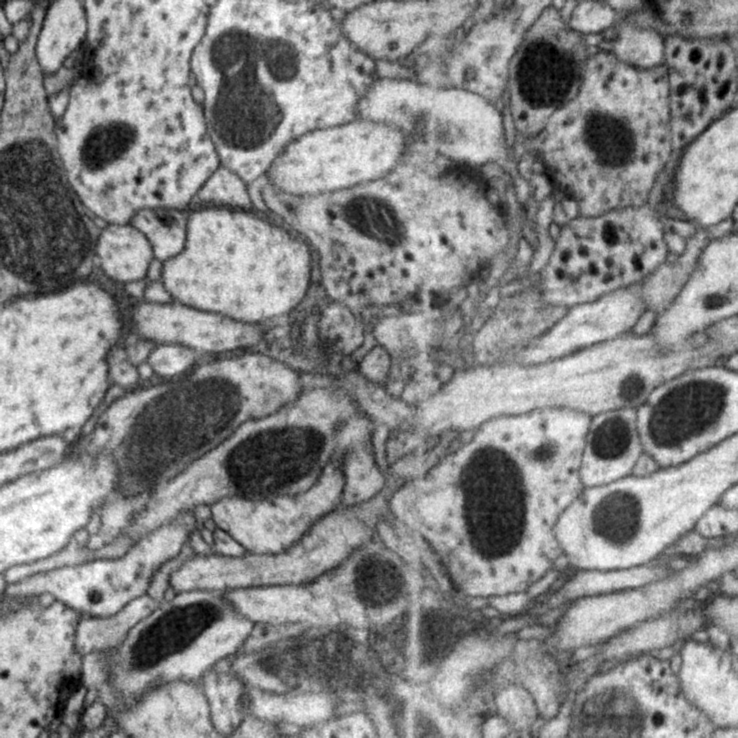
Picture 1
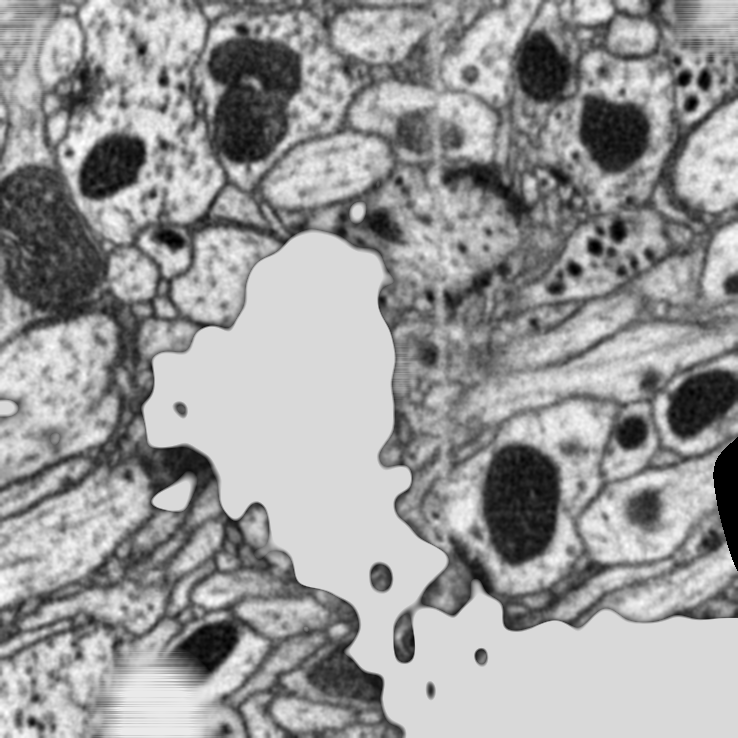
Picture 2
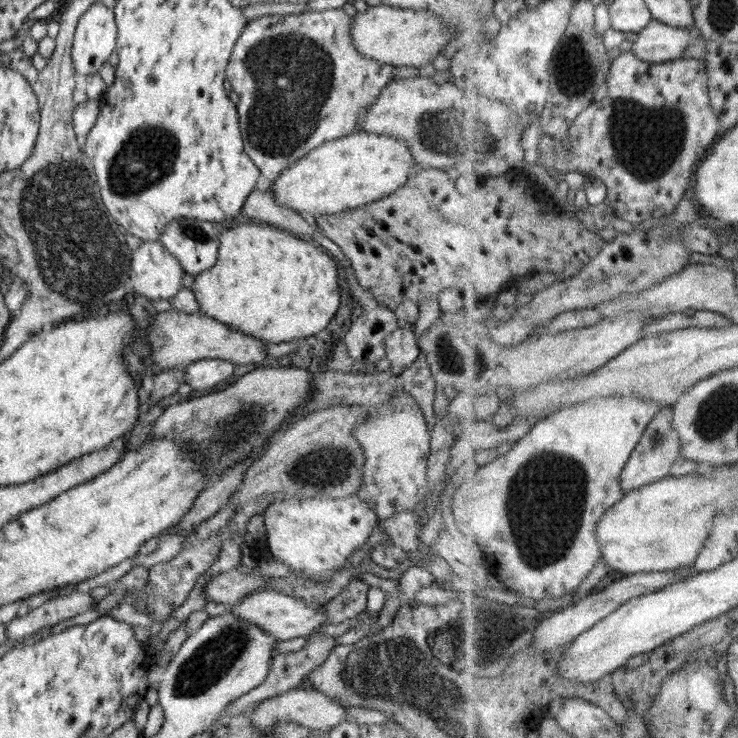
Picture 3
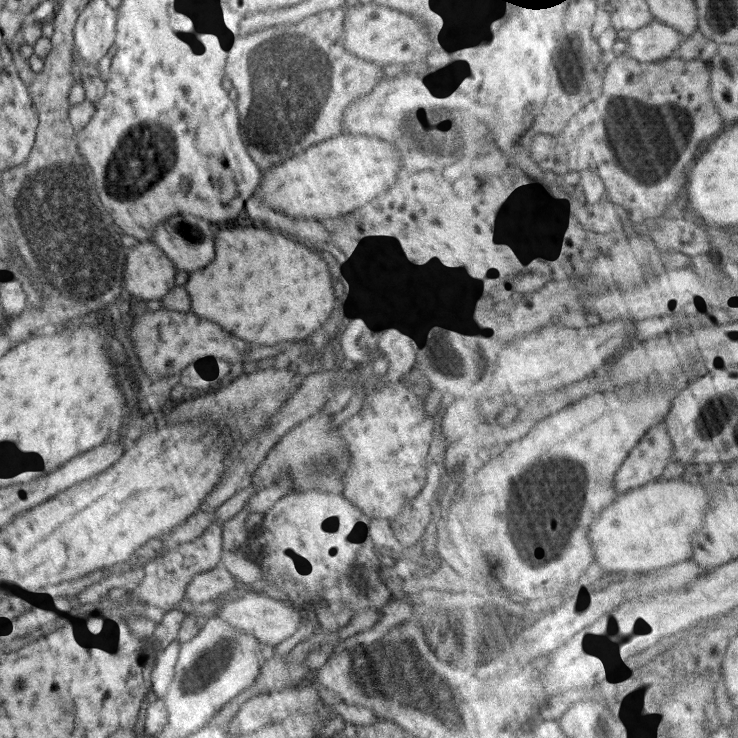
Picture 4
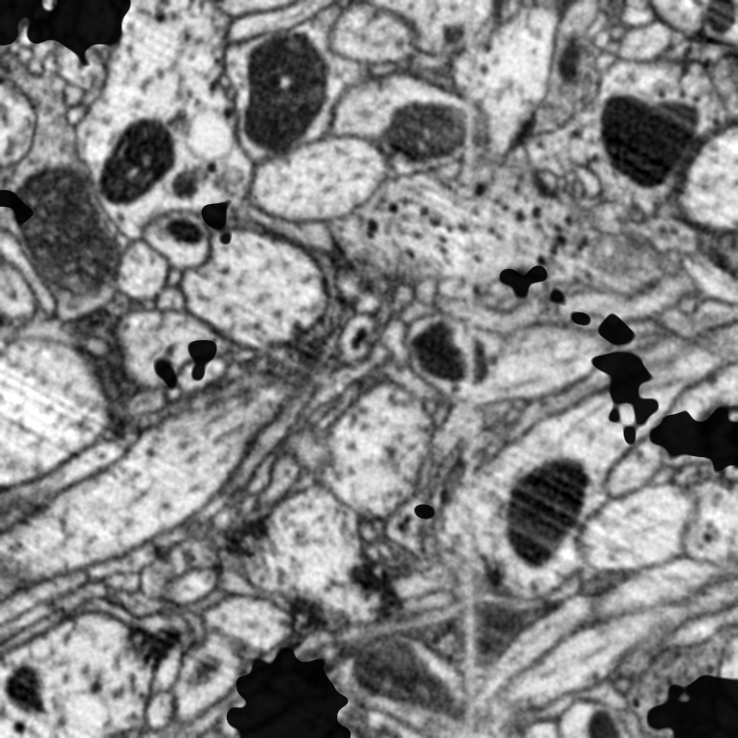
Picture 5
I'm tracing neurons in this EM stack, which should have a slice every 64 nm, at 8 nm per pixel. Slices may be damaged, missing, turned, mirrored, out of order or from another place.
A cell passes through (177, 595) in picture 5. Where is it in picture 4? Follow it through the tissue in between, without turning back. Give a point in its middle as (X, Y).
(218, 582)

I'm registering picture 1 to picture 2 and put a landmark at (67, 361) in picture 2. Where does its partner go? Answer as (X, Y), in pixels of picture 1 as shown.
(50, 336)

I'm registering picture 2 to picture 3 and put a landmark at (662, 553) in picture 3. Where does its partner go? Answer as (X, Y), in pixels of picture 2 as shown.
(638, 547)

